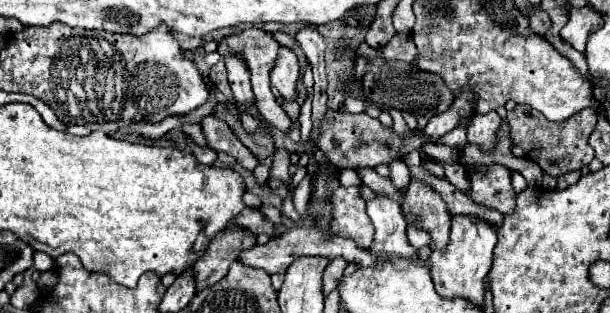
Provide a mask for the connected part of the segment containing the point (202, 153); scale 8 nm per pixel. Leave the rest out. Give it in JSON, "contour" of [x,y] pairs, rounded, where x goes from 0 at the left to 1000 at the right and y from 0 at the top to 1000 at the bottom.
{"contour":[[[305,435],[305,454],[311,466],[321,511],[336,527],[346,527],[356,505],[356,489],[343,473],[325,470],[311,435]]]}

